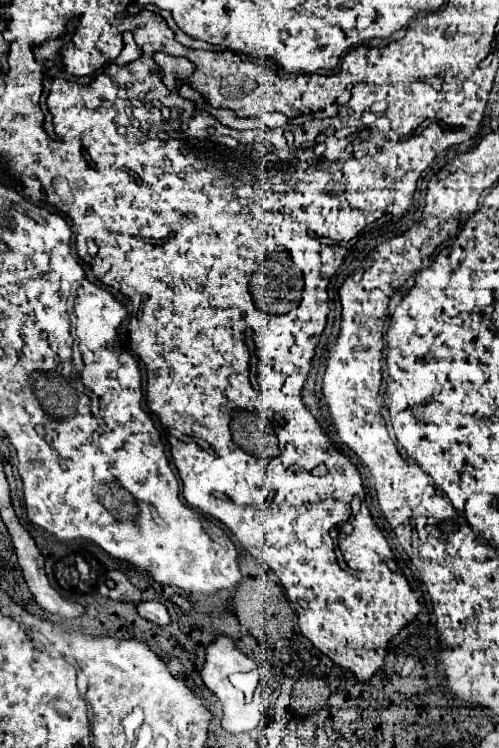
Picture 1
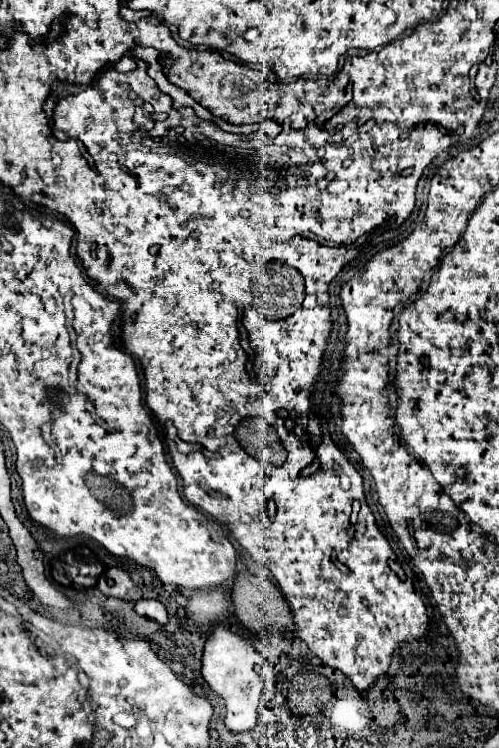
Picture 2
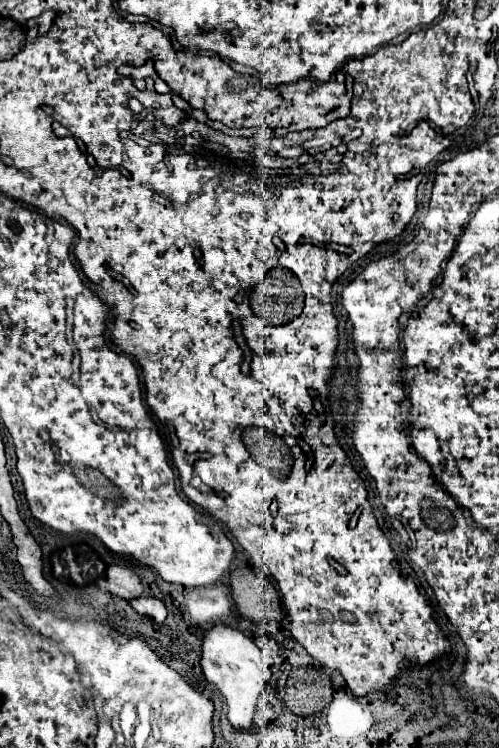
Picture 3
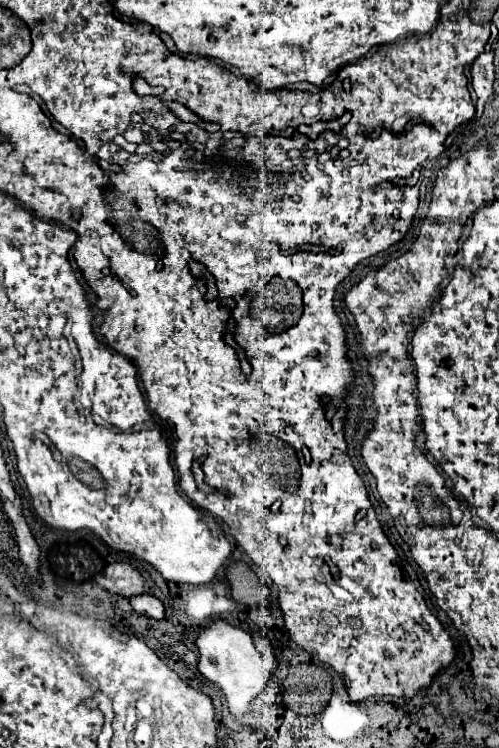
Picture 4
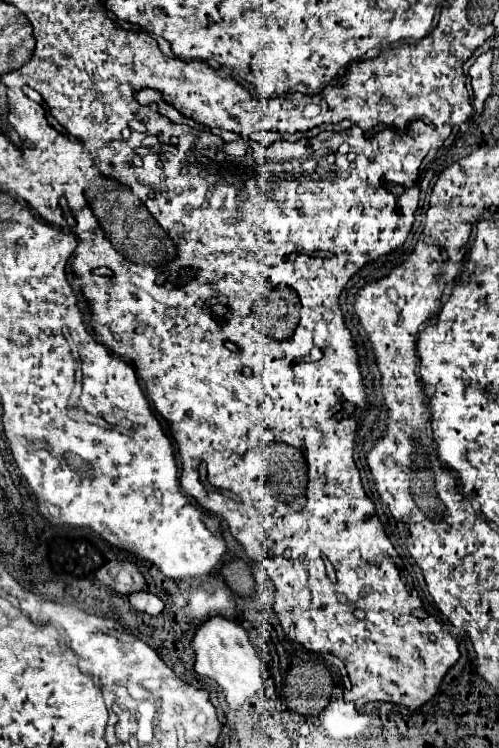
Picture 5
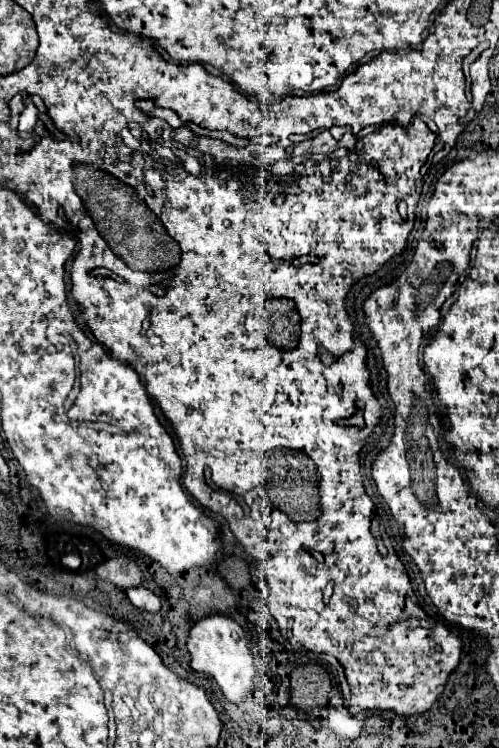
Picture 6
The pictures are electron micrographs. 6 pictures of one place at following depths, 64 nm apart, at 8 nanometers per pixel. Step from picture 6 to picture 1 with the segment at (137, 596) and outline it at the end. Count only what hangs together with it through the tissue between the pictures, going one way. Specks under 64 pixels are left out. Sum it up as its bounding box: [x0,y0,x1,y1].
[138,602,170,626]

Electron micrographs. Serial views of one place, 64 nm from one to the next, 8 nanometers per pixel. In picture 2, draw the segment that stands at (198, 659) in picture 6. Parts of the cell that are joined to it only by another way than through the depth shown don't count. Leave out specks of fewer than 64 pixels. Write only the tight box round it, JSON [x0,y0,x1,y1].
[202,628,264,732]

